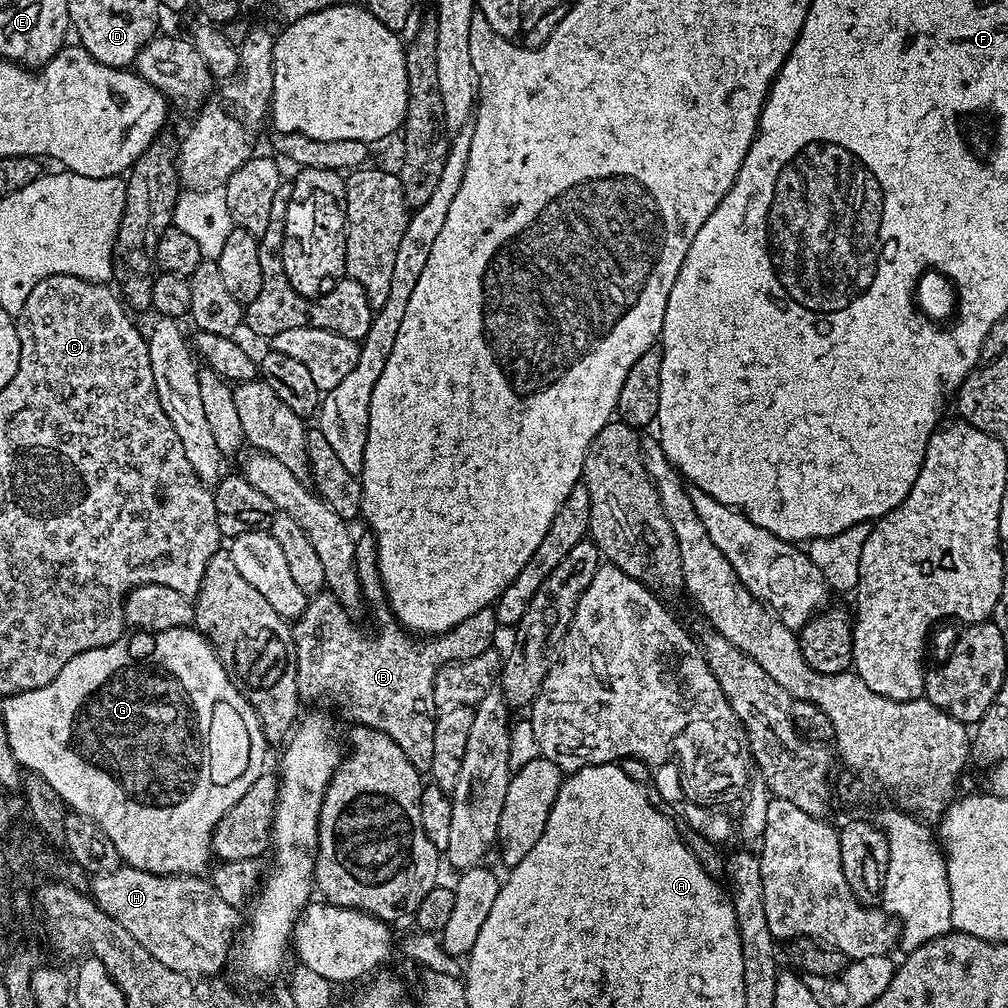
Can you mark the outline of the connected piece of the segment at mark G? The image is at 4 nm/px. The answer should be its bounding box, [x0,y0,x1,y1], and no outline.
[2,626,260,876]

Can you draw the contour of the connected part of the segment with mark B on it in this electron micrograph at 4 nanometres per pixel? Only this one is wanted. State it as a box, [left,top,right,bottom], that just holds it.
[291,532,498,774]

